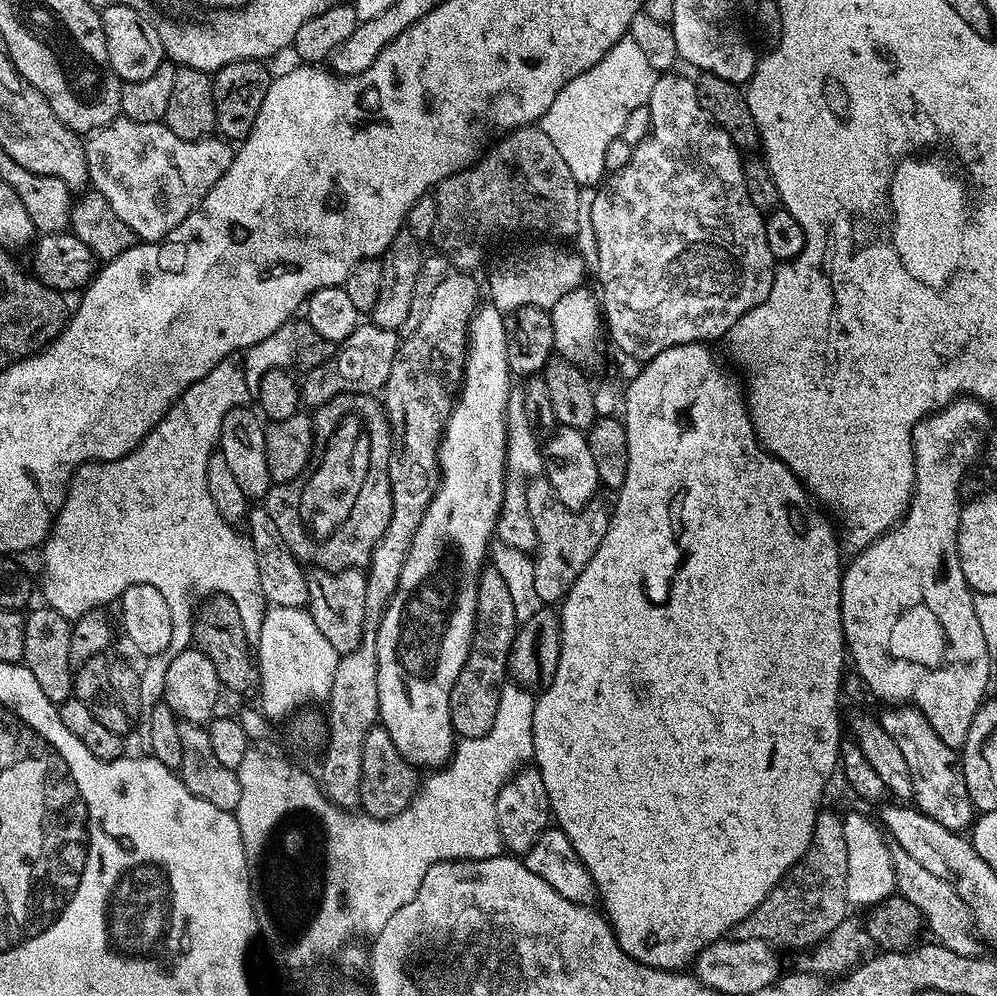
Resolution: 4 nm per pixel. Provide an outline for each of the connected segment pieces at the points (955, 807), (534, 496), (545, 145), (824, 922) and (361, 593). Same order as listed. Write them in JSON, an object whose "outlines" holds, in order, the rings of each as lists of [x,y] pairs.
{"outlines":[[[[892,706],[882,714],[879,713],[880,724],[894,742],[898,742],[898,750],[906,757],[906,766],[910,766],[910,782],[915,807],[925,812],[934,822],[942,822],[952,832],[963,833],[974,824],[974,807],[966,786],[964,765],[959,751],[946,742],[930,726],[930,722],[911,706]]],[[[533,478],[527,482],[522,493],[527,504],[527,519],[532,522],[534,531],[534,583],[535,591],[544,606],[556,606],[568,595],[574,586],[578,574],[594,558],[598,546],[602,546],[602,538],[606,538],[609,509],[599,508],[593,502],[587,508],[572,512],[554,494],[552,484],[546,478]]],[[[529,126],[511,131],[501,140],[504,141],[502,141],[492,153],[489,151],[475,166],[465,168],[462,172],[455,172],[453,176],[443,180],[434,190],[436,205],[438,206],[438,222],[436,223],[434,244],[440,247],[440,249],[438,249],[439,255],[448,257],[448,263],[453,269],[476,270],[472,268],[476,268],[480,264],[480,236],[486,235],[487,232],[494,231],[495,228],[505,228],[508,232],[516,232],[521,228],[524,232],[545,232],[548,236],[572,236],[580,228],[580,216],[582,220],[582,208],[580,212],[580,192],[582,192],[582,186],[574,178],[574,174],[570,174],[570,170],[566,167],[566,161],[563,160],[562,154],[558,154],[554,142],[550,142],[547,134],[538,126]]],[[[822,810],[816,815],[816,825],[806,854],[776,883],[774,890],[734,929],[738,940],[767,940],[773,945],[789,944],[808,950],[824,940],[849,915],[846,874],[848,851],[846,830],[841,813]]],[[[347,568],[341,572],[325,572],[316,570],[311,573],[308,581],[307,609],[322,630],[322,635],[330,646],[341,656],[358,650],[364,642],[364,619],[368,616],[366,610],[367,575],[361,569]]]]}

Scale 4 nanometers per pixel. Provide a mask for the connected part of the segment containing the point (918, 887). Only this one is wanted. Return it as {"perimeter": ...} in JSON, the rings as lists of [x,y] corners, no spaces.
{"perimeter":[[[893,847],[892,861],[894,862],[894,874],[896,875],[896,892],[905,896],[914,906],[918,906],[923,923],[932,930],[935,939],[942,947],[954,950],[958,955],[977,955],[978,940],[975,935],[970,934],[970,913],[965,908],[962,898],[942,878],[937,878],[926,870],[917,859],[912,858],[906,850]]]}

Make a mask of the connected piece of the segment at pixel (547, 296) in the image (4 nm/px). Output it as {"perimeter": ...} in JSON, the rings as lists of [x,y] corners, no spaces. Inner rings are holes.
{"perimeter":[[[532,248],[513,260],[504,260],[488,276],[486,292],[492,295],[491,307],[511,314],[522,306],[538,306],[551,310],[560,298],[581,287],[584,281],[584,260],[576,252],[564,248]]]}

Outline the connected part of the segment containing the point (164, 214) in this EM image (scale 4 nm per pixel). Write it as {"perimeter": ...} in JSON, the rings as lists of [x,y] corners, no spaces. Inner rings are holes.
{"perimeter":[[[117,118],[84,140],[91,187],[114,206],[114,214],[144,242],[165,240],[226,174],[234,148],[223,138],[183,140],[162,122],[143,124]]]}

